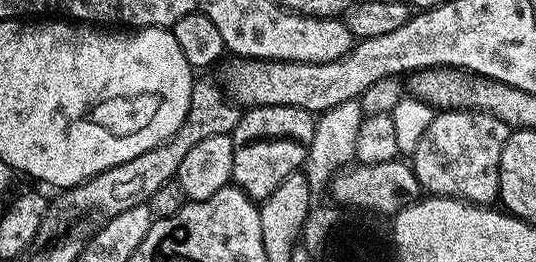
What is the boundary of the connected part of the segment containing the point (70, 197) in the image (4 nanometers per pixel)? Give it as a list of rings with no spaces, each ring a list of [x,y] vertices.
[[[208,78],[202,79],[201,82],[200,79],[193,81],[186,120],[182,120],[182,126],[169,142],[162,143],[158,148],[142,156],[134,156],[134,160],[126,160],[126,164],[118,164],[82,184],[69,186],[63,192],[57,193],[60,195],[57,196],[56,202],[54,198],[47,214],[44,215],[43,233],[52,234],[51,236],[59,235],[62,228],[72,224],[67,222],[72,222],[83,214],[111,216],[126,212],[126,208],[145,205],[152,193],[175,179],[186,152],[190,152],[194,144],[206,140],[206,136],[231,134],[238,124],[242,110],[217,83],[216,86]]]

